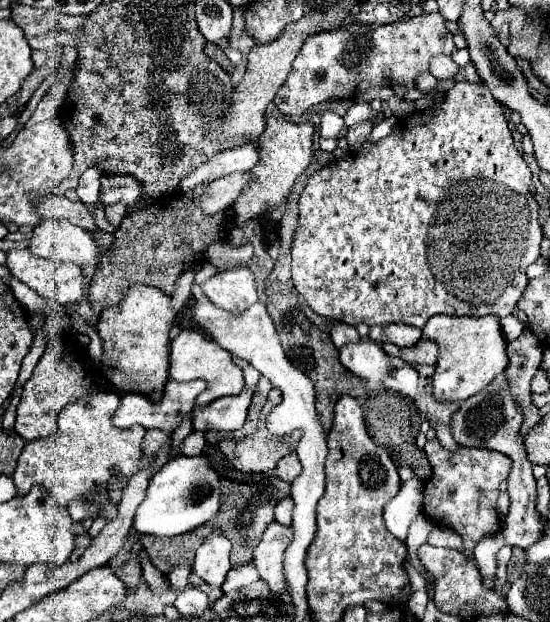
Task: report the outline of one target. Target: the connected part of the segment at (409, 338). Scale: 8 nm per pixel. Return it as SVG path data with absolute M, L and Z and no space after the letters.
M390 324L390 326L372 326L368 332L368 338L384 344L384 342L392 342L400 348L404 346L414 346L422 336L420 328L414 326L406 326L406 324Z

